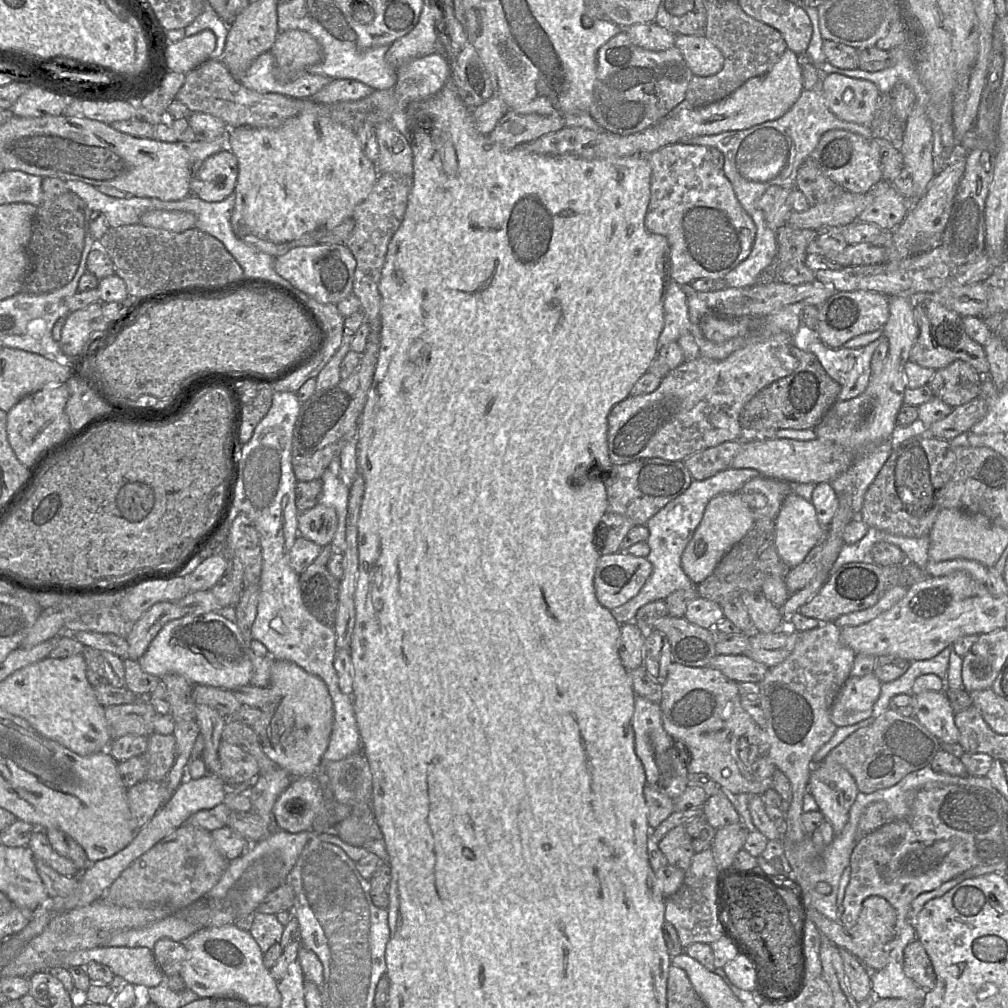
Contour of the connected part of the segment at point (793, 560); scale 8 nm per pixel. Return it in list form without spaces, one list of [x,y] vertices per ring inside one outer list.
[[[790,493],[784,500],[776,518],[775,545],[781,559],[790,568],[804,561],[809,552],[825,538],[825,528],[817,520],[816,509],[811,501]]]

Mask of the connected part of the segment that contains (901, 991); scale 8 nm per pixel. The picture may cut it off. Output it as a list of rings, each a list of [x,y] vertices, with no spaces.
[[[906,923],[889,943],[890,952],[886,967],[878,971],[870,971],[872,993],[877,998],[924,1000],[925,991],[908,978],[903,971],[904,949],[914,940],[916,940],[916,933],[913,924]]]

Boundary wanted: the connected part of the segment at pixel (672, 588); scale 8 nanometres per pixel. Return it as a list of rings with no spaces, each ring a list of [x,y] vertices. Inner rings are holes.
[[[728,468],[705,480],[693,480],[684,493],[669,502],[649,519],[645,525],[650,532],[647,540],[650,553],[647,559],[653,566],[653,572],[641,591],[634,598],[620,607],[611,610],[613,616],[620,625],[634,622],[638,610],[648,603],[658,600],[665,601],[668,596],[678,590],[695,589],[697,585],[695,585],[682,570],[681,557],[702,521],[708,503],[717,495],[738,493],[748,481],[760,476],[762,476],[760,472],[755,469]]]

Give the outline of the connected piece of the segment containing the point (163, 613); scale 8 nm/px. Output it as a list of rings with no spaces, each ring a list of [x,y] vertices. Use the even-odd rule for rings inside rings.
[[[158,602],[151,606],[134,624],[127,637],[128,659],[139,661],[163,626],[185,615],[177,602]]]

